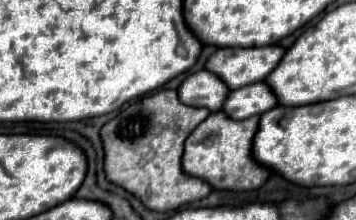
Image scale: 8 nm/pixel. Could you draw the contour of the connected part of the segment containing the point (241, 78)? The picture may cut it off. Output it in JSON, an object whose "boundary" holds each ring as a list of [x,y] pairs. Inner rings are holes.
{"boundary":[[[279,46],[219,48],[205,62],[205,70],[217,74],[229,90],[237,90],[247,84],[263,82],[281,56],[283,48]]]}

